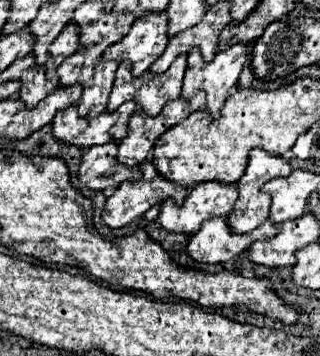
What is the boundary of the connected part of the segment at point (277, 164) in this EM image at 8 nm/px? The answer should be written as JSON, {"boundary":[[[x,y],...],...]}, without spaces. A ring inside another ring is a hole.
{"boundary":[[[253,149],[249,153],[249,163],[247,163],[247,169],[245,169],[245,175],[237,181],[237,187],[239,187],[239,199],[235,201],[235,207],[233,207],[233,213],[229,213],[227,217],[227,225],[231,229],[231,233],[249,233],[253,231],[255,227],[259,227],[267,217],[269,217],[269,205],[271,205],[271,197],[265,195],[261,191],[261,187],[275,179],[275,177],[287,177],[291,173],[291,165],[281,159],[281,157],[275,157],[275,155],[269,155],[261,149]]]}

